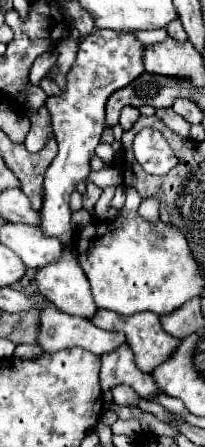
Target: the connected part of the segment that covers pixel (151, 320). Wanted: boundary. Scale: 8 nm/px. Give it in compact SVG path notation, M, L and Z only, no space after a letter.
M98 309L96 315L90 319L96 327L106 329L106 331L118 331L124 333L128 337L128 345L136 357L136 365L140 365L140 369L144 369L144 373L152 373L154 367L158 367L160 363L164 363L172 351L176 349L176 345L180 343L176 337L164 333L164 329L160 327L160 319L156 317L156 313L136 313L132 317L124 317L106 309Z

